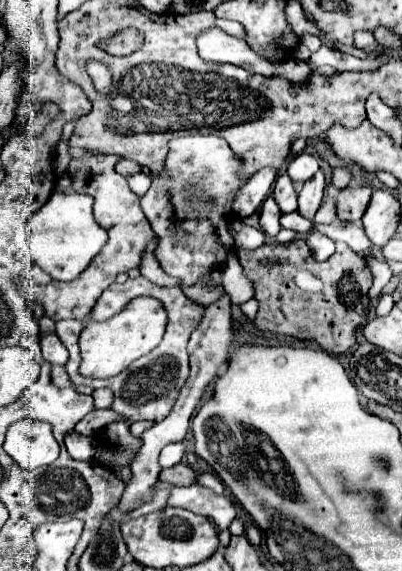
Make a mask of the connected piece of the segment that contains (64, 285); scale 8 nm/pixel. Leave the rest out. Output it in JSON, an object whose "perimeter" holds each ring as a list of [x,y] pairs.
{"perimeter":[[[85,154],[81,158],[73,158],[67,168],[71,178],[71,190],[95,198],[95,218],[101,226],[105,226],[105,230],[109,230],[109,240],[103,246],[101,254],[93,260],[93,264],[73,282],[53,280],[49,286],[41,288],[37,286],[37,282],[27,278],[25,282],[19,284],[27,296],[33,296],[35,302],[43,304],[45,314],[55,322],[63,318],[85,320],[85,316],[95,306],[101,292],[115,282],[115,276],[119,272],[129,272],[131,268],[139,268],[147,244],[157,238],[157,234],[151,230],[149,220],[145,218],[139,206],[139,196],[133,194],[127,180],[115,172],[115,164],[119,160],[121,156],[115,154]]]}

